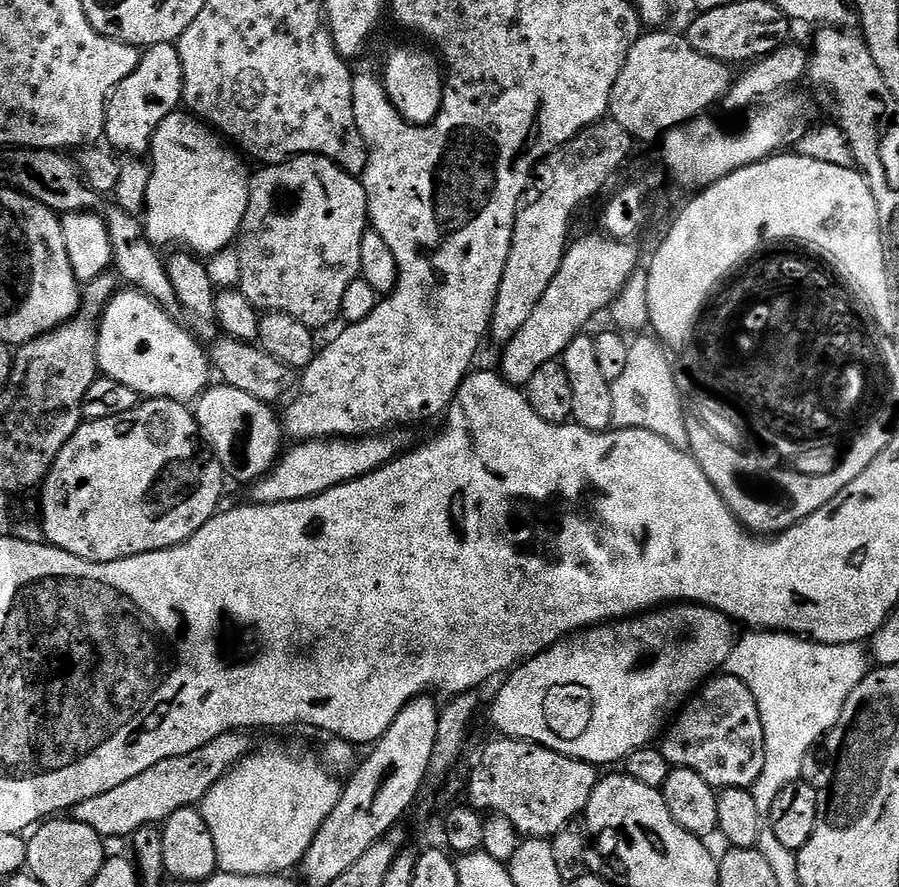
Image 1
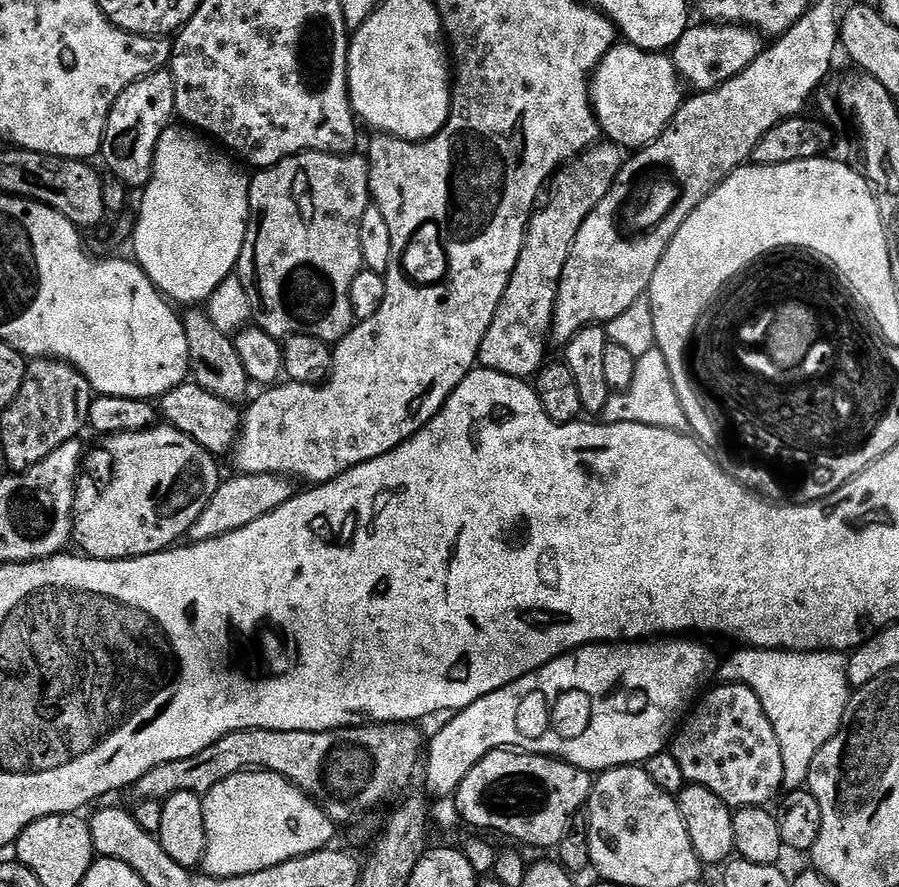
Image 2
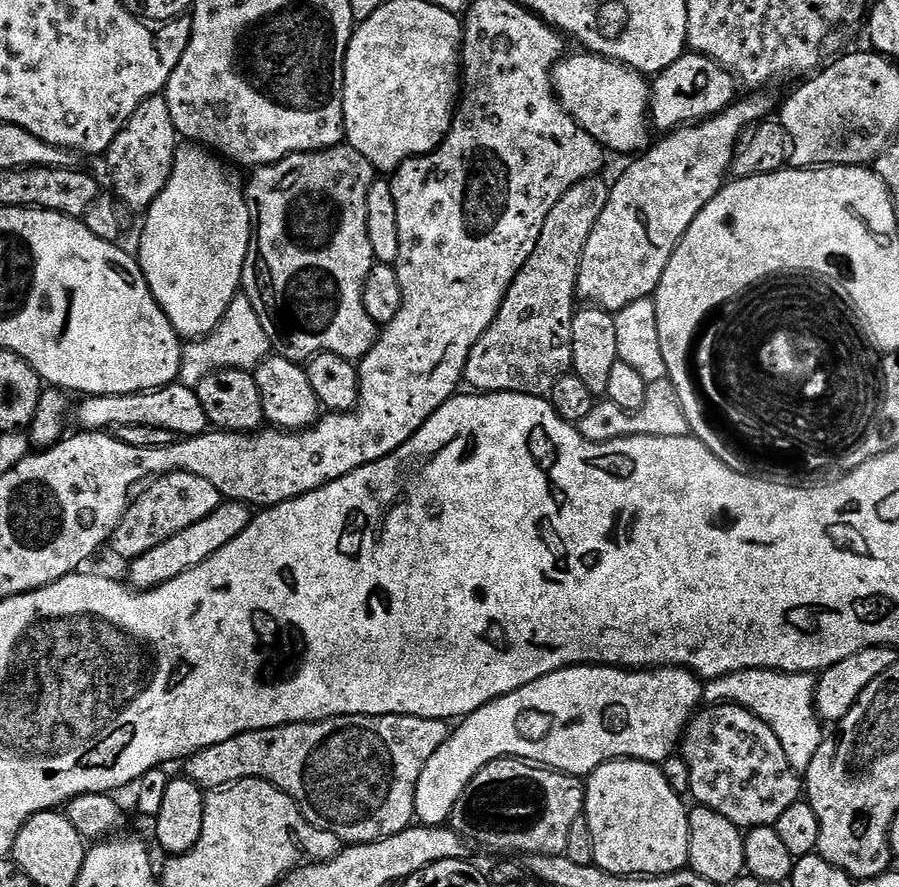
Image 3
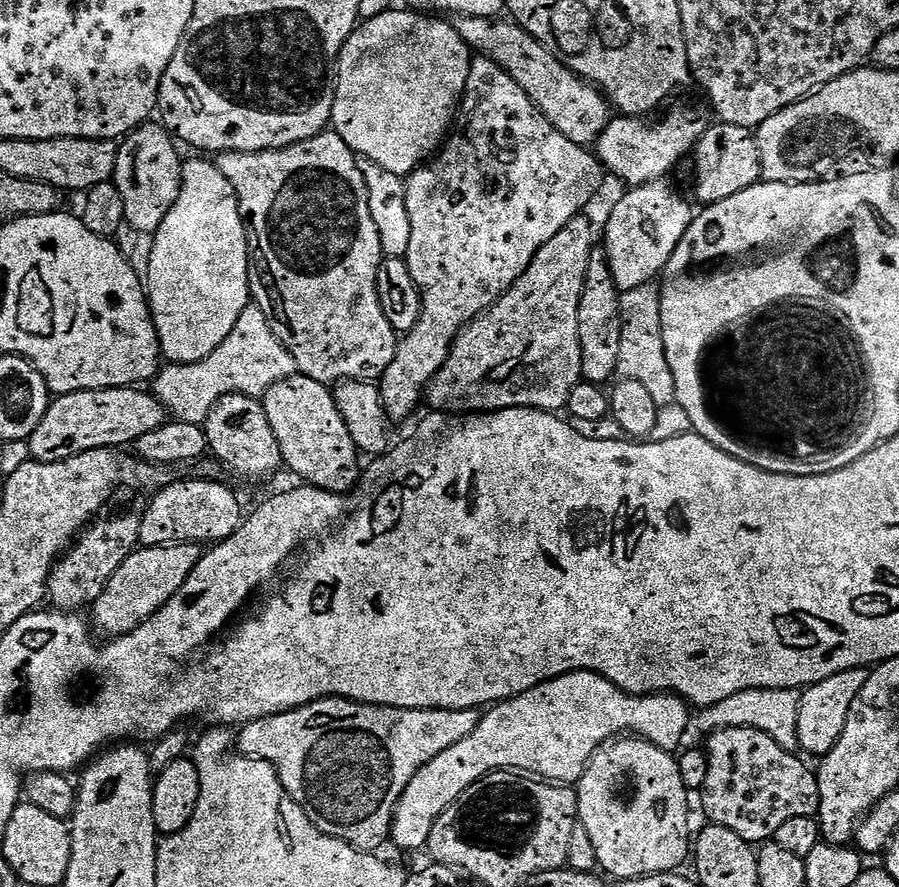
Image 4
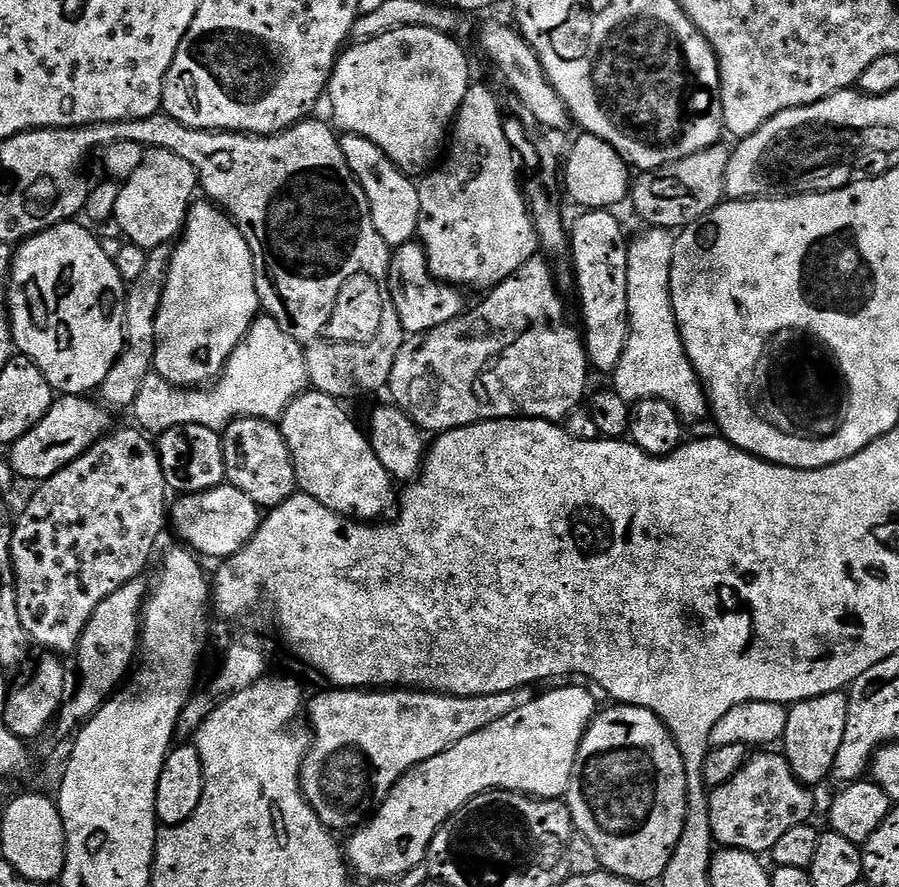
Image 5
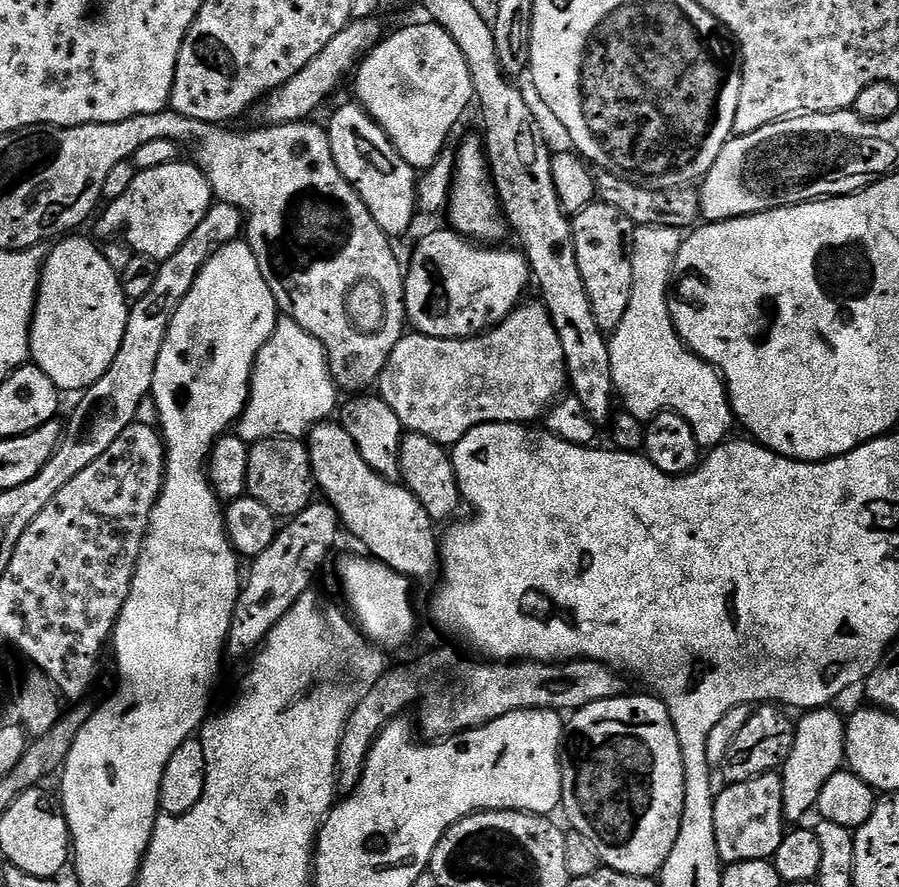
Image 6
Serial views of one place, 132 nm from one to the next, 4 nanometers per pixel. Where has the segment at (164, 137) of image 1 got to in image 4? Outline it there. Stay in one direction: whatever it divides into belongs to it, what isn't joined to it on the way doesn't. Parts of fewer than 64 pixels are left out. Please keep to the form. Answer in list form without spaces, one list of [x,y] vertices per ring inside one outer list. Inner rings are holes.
[[[200,158],[204,160],[185,159],[182,164],[182,178],[180,179],[180,193],[174,202],[174,206],[166,214],[166,218],[161,222],[160,229],[151,237],[152,253],[148,256],[148,276],[146,272],[146,295],[148,297],[148,306],[152,309],[152,321],[156,327],[156,333],[160,339],[160,351],[165,361],[174,364],[193,364],[218,350],[222,342],[226,342],[226,334],[234,330],[234,322],[238,322],[238,314],[246,310],[250,303],[250,289],[248,286],[248,231],[244,228],[244,219],[240,213],[240,203],[236,197],[234,186],[218,170],[218,166],[211,159]]]

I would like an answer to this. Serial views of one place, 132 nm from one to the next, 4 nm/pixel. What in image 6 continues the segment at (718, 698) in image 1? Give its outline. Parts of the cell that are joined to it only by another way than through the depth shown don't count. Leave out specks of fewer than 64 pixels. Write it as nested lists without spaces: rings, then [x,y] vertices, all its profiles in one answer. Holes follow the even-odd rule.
[[[767,772],[721,789],[721,792],[719,789],[715,793],[714,806],[714,838],[718,842],[721,861],[725,865],[755,860],[771,861],[786,835],[781,773]]]

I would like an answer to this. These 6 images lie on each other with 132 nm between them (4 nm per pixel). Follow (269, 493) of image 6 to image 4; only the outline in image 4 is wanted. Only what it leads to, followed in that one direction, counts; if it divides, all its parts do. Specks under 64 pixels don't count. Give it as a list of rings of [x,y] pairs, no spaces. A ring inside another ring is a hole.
[[[234,392],[218,398],[202,427],[211,455],[227,471],[229,468],[242,476],[268,476],[271,472],[281,471],[278,438],[274,438],[274,430],[270,430],[270,418],[266,418],[264,405],[257,397]]]

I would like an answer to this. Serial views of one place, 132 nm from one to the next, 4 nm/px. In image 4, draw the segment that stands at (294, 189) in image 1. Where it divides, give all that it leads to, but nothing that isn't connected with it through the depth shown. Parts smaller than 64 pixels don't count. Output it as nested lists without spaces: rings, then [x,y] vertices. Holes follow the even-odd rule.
[[[325,130],[309,140],[269,152],[221,152],[215,157],[214,163],[218,170],[222,170],[222,174],[226,174],[230,186],[234,186],[244,228],[248,231],[248,286],[251,299],[260,307],[262,314],[266,314],[270,330],[274,330],[274,334],[278,334],[278,338],[290,350],[297,373],[329,386],[339,384],[341,380],[379,381],[386,366],[390,366],[390,362],[396,357],[398,333],[394,326],[390,326],[386,313],[382,310],[382,302],[378,302],[378,266],[386,257],[378,238],[378,226],[374,226],[374,218],[370,218],[366,178],[362,178],[360,160],[356,153],[350,146],[346,146],[346,142],[336,131]]]

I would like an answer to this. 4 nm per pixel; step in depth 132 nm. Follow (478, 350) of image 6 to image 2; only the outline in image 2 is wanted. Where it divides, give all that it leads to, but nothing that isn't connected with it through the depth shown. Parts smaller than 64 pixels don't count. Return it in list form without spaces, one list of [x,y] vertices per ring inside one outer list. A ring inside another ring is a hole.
[[[597,142],[569,164],[565,164],[552,177],[542,203],[528,220],[524,249],[518,258],[518,266],[514,266],[510,282],[502,294],[502,302],[498,302],[494,322],[490,322],[490,330],[486,330],[486,338],[482,338],[479,367],[489,368],[498,374],[510,374],[519,380],[535,377],[536,373],[544,367],[546,363],[544,355],[548,352],[552,334],[558,286],[562,278],[562,270],[566,270],[566,258],[570,258],[570,246],[574,246],[574,238],[578,238],[578,230],[582,230],[582,222],[586,222],[594,206],[598,206],[598,202],[602,202],[602,198],[606,198],[608,191],[615,186],[625,159],[625,153],[617,145],[611,142]]]

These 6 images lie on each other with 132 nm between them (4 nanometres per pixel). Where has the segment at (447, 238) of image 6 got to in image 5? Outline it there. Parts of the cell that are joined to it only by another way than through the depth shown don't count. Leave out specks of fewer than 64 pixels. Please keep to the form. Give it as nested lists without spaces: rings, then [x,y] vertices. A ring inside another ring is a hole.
[[[419,242],[403,244],[394,249],[388,267],[388,286],[390,296],[394,300],[394,310],[398,310],[398,318],[408,334],[423,334],[441,328],[446,326],[446,322],[463,316],[466,311],[465,293],[434,278],[424,253],[424,245]]]

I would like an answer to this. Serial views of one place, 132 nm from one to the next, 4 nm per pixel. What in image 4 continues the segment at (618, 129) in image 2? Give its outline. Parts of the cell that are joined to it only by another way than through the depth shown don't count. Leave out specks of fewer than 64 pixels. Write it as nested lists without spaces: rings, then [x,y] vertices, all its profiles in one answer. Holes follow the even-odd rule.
[[[460,16],[454,26],[473,53],[489,56],[498,62],[498,66],[502,66],[502,70],[506,70],[506,74],[510,74],[510,78],[514,78],[522,90],[526,90],[534,106],[542,110],[554,130],[562,130],[570,142],[595,145],[610,119],[610,105],[595,84],[588,83],[577,72],[570,71],[550,49],[539,44],[511,19]]]

